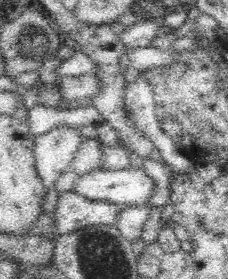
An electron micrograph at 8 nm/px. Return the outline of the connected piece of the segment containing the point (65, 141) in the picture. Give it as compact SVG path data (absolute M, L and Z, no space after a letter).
M67 126L57 127L45 135L35 137L34 164L46 192L54 189L63 172L70 170L71 160L83 140L79 128Z

